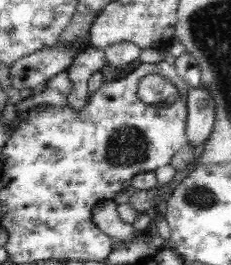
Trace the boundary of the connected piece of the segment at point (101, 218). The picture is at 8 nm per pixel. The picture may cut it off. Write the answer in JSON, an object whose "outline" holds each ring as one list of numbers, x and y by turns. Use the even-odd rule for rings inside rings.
{"outline":[[114,200,96,204,92,210,92,219,96,227,112,240,130,239,136,232,131,223,126,223,117,212,117,204]]}

